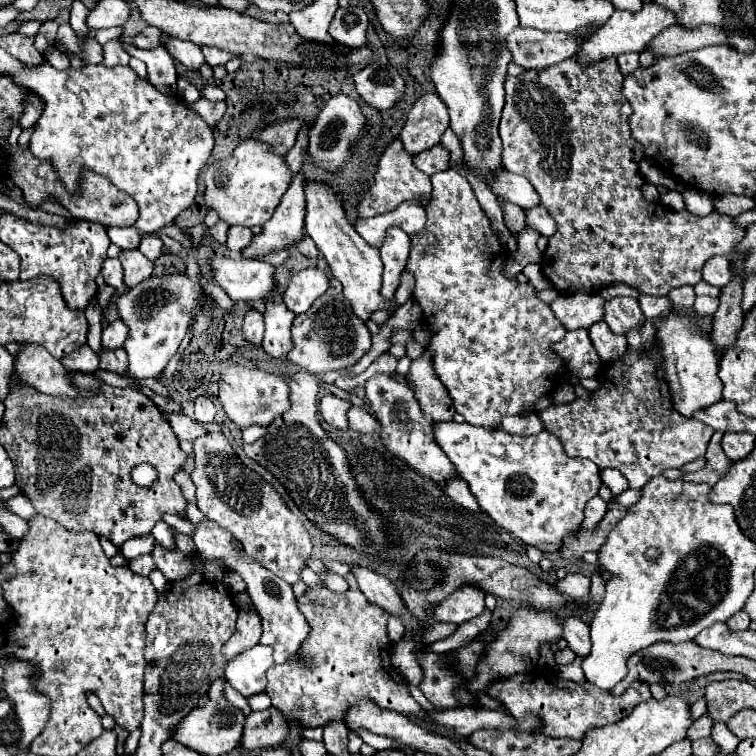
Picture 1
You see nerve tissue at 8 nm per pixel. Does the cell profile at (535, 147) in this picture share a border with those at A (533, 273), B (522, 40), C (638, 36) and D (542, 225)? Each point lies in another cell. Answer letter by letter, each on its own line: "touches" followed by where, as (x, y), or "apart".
A: touches (545, 276)
B: touches (549, 65)
C: touches (592, 63)
D: touches (552, 218)

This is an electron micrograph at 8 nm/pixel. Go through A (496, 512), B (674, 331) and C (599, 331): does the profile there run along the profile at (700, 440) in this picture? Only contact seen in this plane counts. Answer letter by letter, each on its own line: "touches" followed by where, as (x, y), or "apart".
A: touches (568, 455)
B: touches (668, 383)
C: touches (618, 359)

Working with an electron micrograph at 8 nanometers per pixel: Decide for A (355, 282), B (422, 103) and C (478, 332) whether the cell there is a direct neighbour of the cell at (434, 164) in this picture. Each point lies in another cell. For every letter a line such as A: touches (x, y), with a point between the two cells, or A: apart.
A: apart
B: touches (426, 149)
C: touches (439, 171)

